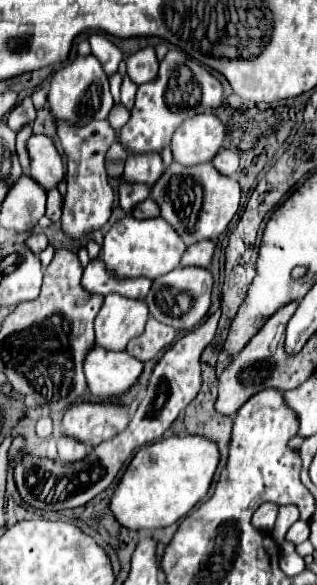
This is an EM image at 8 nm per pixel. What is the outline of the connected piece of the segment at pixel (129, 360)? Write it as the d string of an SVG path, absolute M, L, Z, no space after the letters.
M93 344L85 356L83 372L89 392L95 400L107 396L119 396L129 390L143 372L143 362L135 360L125 350L115 352L99 344Z

